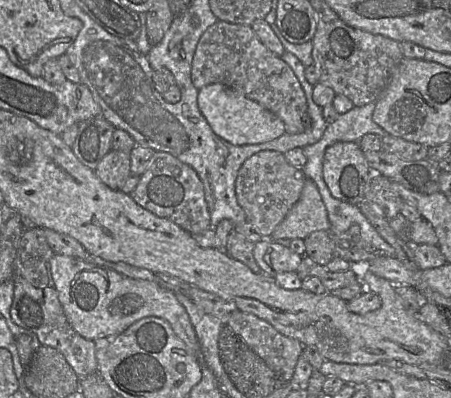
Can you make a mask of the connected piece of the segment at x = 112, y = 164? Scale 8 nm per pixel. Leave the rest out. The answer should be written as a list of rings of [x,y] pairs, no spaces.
[[[111,150],[94,170],[98,179],[112,190],[119,190],[131,175],[130,155],[127,152]]]

